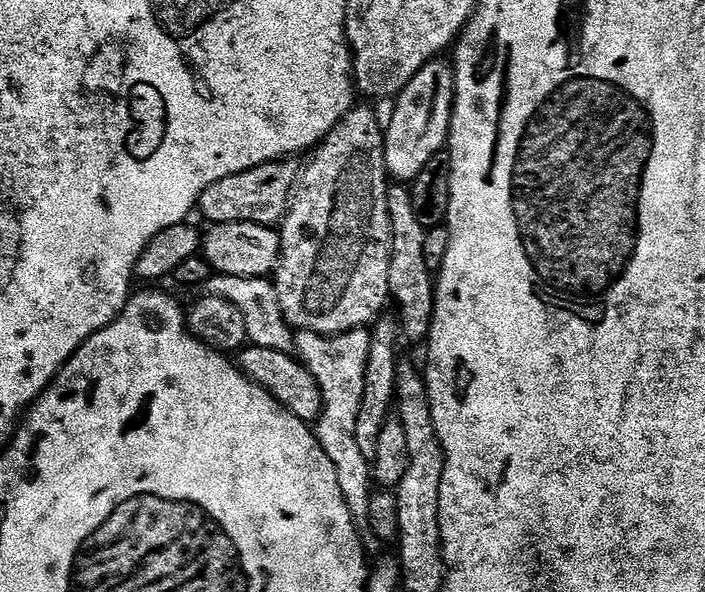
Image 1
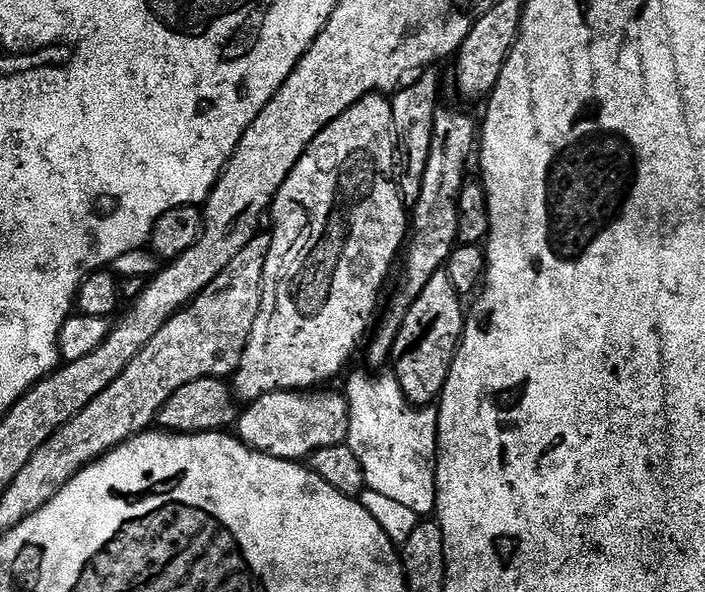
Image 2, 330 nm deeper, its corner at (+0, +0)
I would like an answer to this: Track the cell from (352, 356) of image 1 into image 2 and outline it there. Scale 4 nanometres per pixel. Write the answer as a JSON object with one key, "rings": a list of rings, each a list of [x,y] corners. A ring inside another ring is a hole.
{"rings":[[[291,390],[262,394],[239,413],[234,425],[241,440],[255,452],[283,460],[303,461],[326,446],[338,446],[348,438],[348,397],[328,390]]]}

